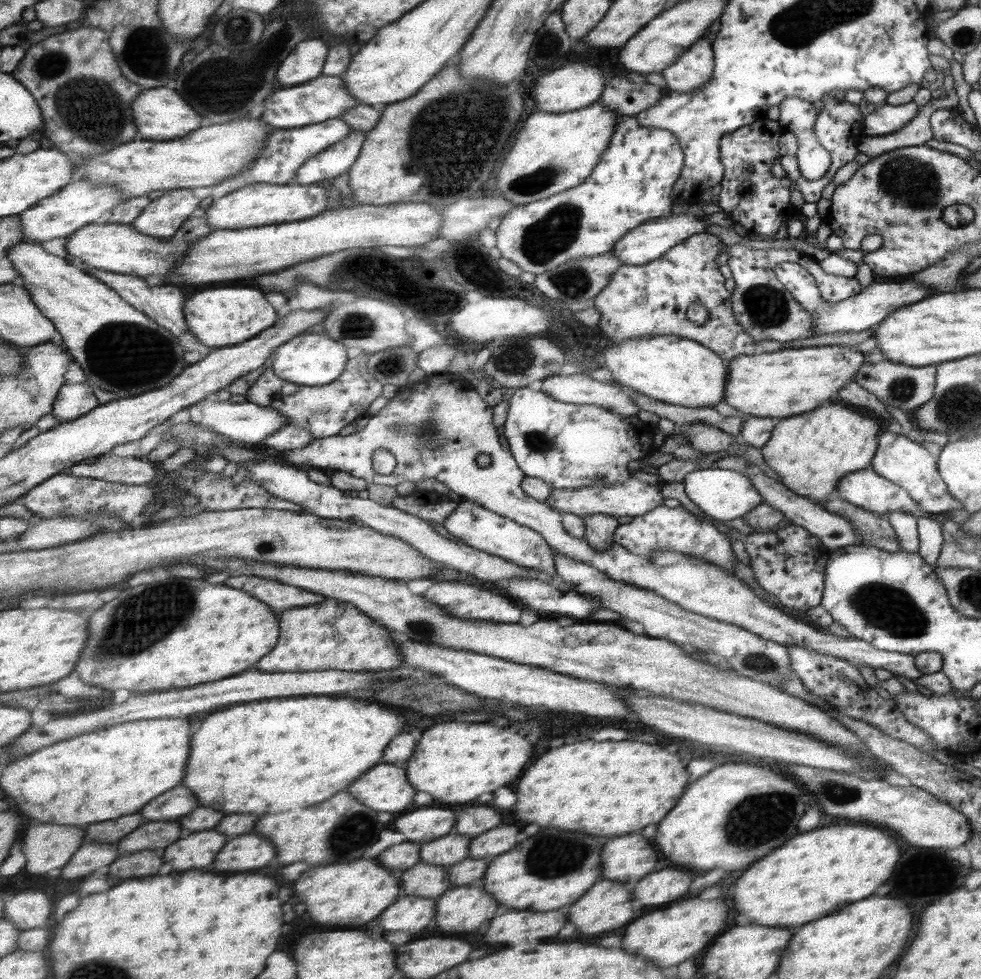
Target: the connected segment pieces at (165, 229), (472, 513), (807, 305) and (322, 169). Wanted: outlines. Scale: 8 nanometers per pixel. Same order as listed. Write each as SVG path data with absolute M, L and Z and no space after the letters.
M173 189L152 198L151 204L131 226L155 238L170 239L200 207L207 204L191 189Z
M462 498L459 508L445 521L444 528L461 539L465 545L495 554L513 564L540 570L544 579L558 575L554 550L543 535L528 526L521 526L518 522L497 514L495 511L487 510L487 507L476 502Z
M782 262L776 265L775 274L777 274L778 281L782 283L785 290L790 292L791 298L794 298L802 307L810 314L810 323L812 324L812 332L815 335L821 334L835 334L836 332L863 332L867 328L873 328L877 326L885 316L889 316L889 312L897 310L897 306L907 306L907 304L913 304L913 302L919 302L921 298L927 296L927 288L918 282L907 280L903 282L886 282L886 281L872 281L872 283L859 291L859 294L846 298L845 301L828 303L824 301L817 289L814 278L802 267L791 262Z
M354 130L346 140L309 158L299 168L295 182L300 185L312 185L321 180L333 180L349 173L362 153L367 136L369 134L362 130Z

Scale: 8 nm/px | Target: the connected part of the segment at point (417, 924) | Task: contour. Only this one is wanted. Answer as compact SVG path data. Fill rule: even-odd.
M403 898L395 902L385 914L381 914L381 924L387 932L409 932L417 936L425 926L429 926L437 914L437 902L429 898Z

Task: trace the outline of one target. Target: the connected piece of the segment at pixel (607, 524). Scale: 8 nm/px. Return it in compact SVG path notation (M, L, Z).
M594 514L585 518L587 532L586 541L599 552L609 550L614 544L614 534L622 525L622 520L604 514Z

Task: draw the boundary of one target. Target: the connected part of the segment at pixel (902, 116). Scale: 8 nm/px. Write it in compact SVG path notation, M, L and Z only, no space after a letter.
M914 101L889 106L876 106L875 110L861 120L861 130L864 136L885 136L903 128L916 114L920 107Z

